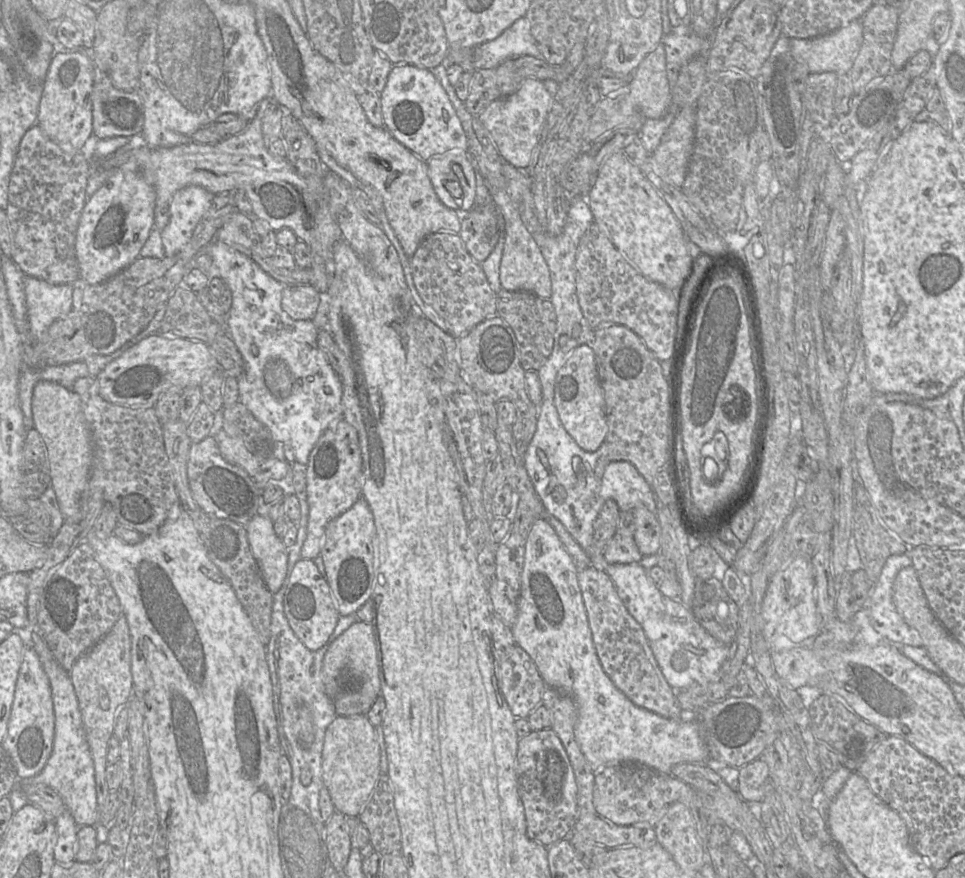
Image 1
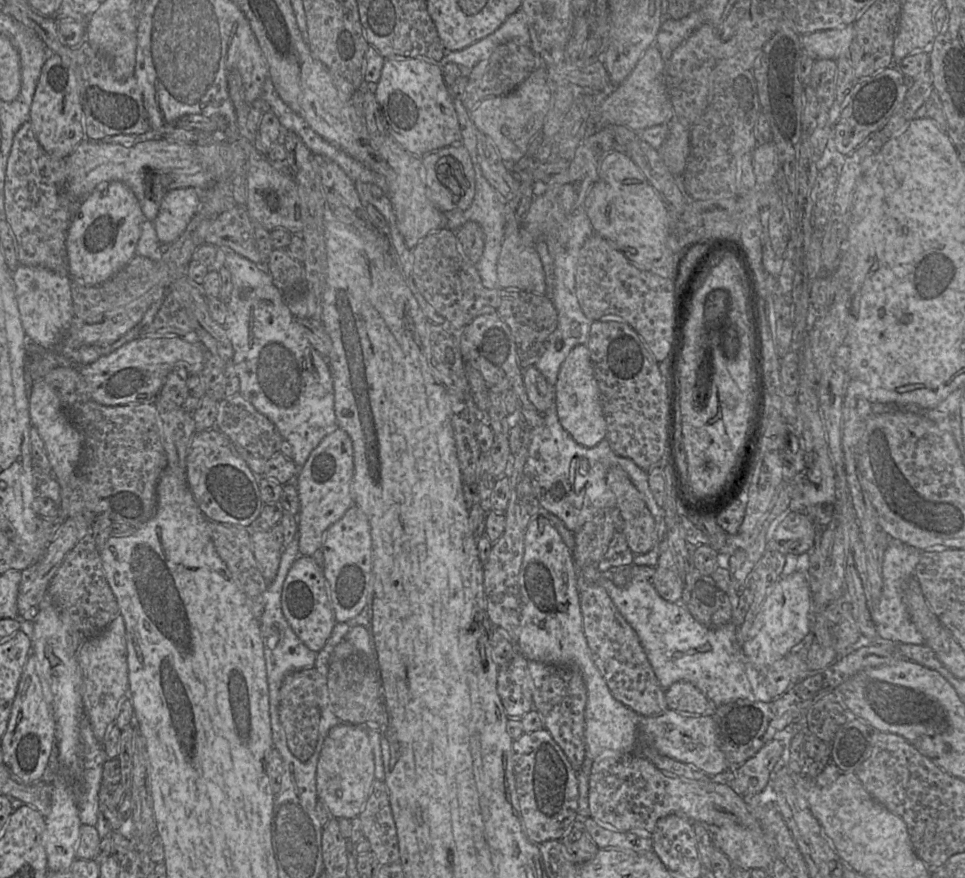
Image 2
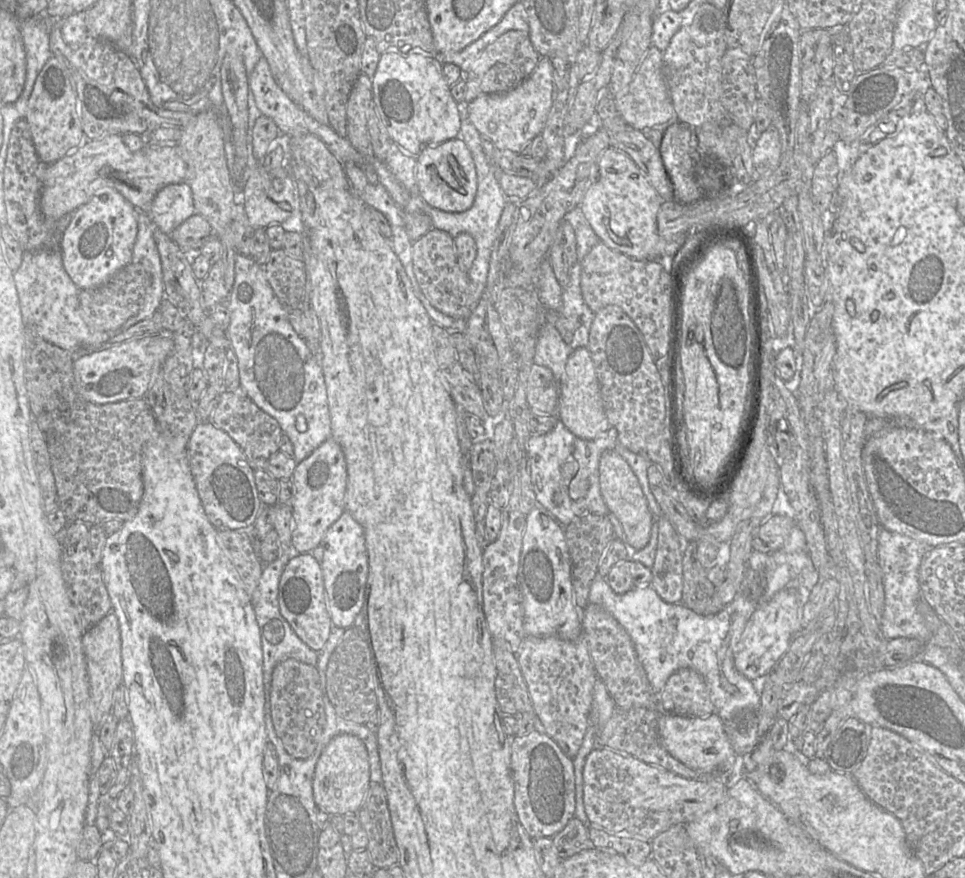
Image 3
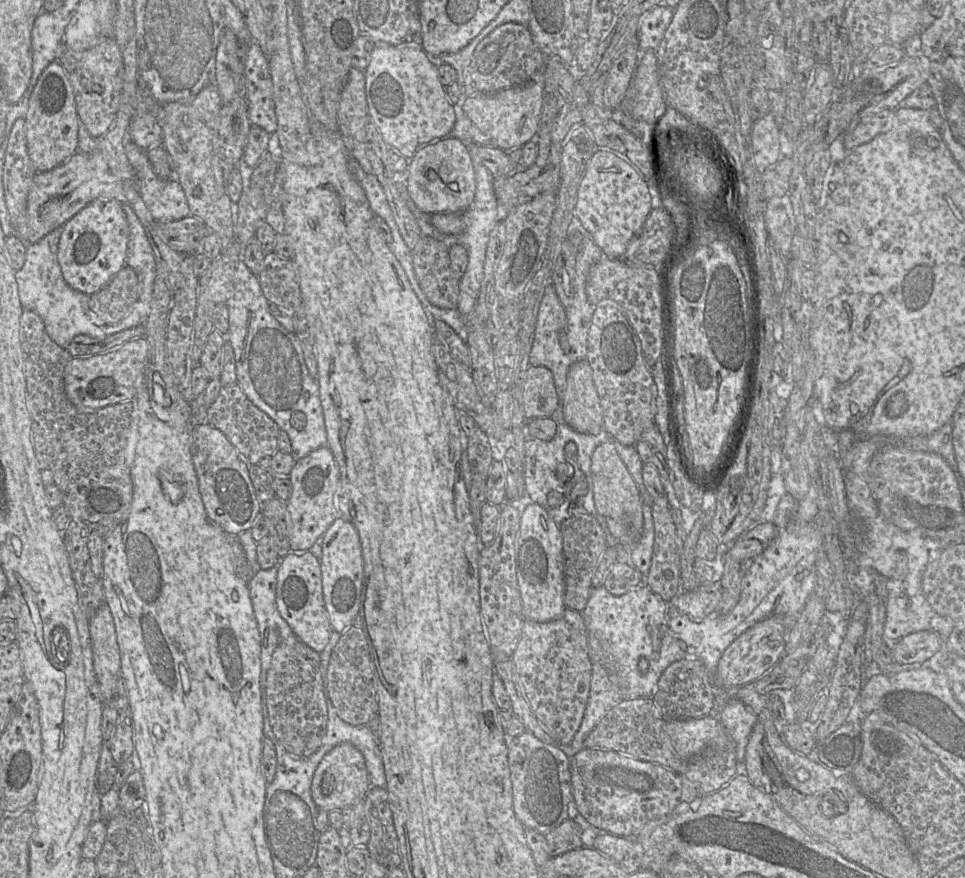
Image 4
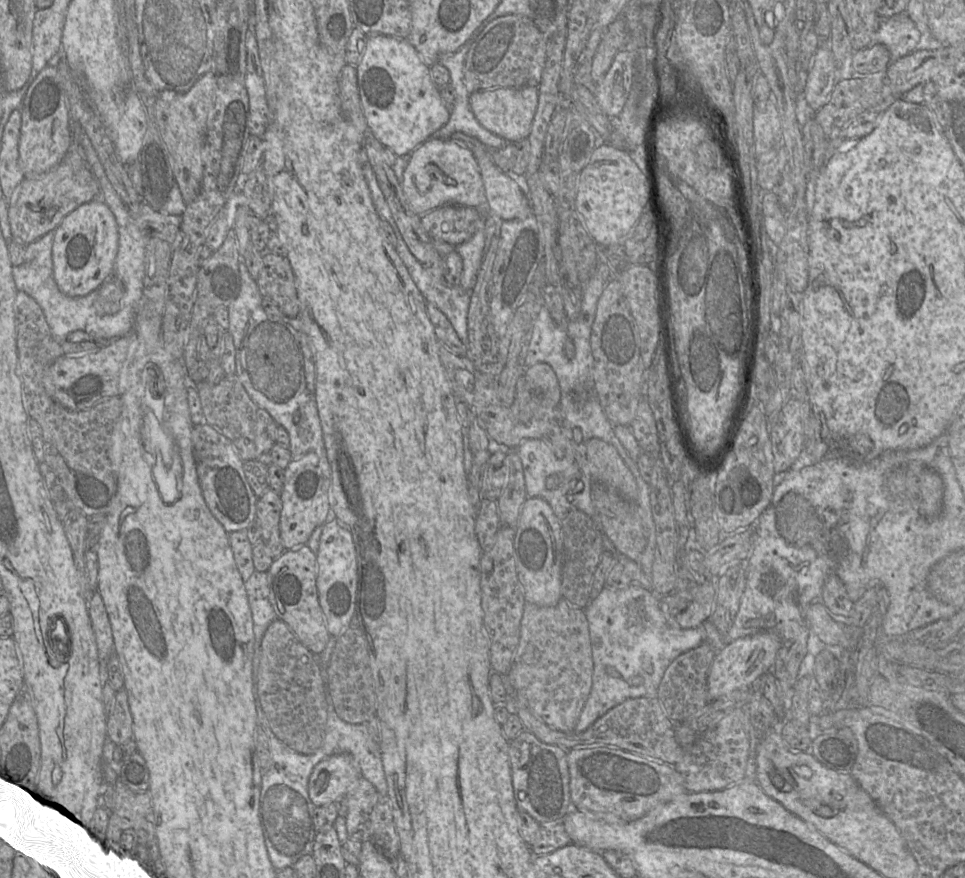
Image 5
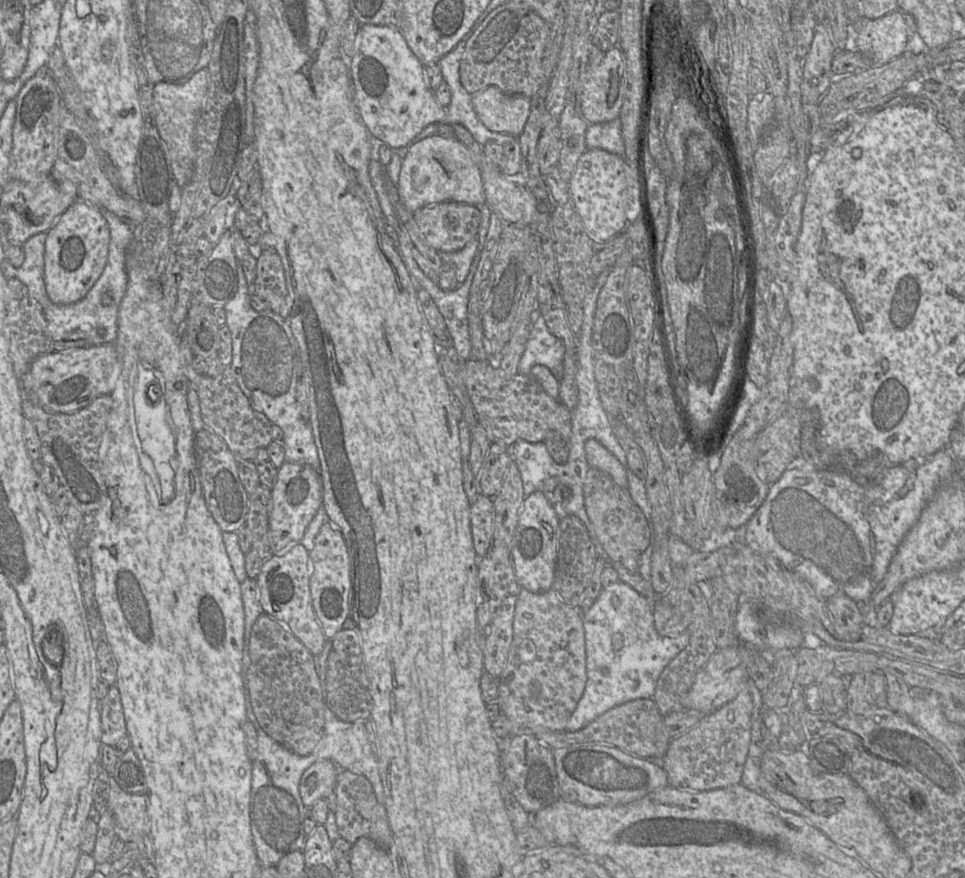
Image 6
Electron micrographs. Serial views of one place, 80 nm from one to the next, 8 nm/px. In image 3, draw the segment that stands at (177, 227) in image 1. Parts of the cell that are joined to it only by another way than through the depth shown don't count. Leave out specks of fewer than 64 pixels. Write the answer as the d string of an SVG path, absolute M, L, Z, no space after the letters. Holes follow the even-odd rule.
M185 183L169 184L154 197L149 216L166 235L196 214L191 187Z

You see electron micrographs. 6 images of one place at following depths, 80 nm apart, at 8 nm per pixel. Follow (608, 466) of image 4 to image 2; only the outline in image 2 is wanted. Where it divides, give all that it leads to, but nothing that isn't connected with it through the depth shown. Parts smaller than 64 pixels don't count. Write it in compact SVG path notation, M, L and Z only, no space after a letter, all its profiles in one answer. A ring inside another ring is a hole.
M620 466L609 468L606 484L616 498L623 534L635 554L649 552L663 537L663 521L657 523L642 495Z

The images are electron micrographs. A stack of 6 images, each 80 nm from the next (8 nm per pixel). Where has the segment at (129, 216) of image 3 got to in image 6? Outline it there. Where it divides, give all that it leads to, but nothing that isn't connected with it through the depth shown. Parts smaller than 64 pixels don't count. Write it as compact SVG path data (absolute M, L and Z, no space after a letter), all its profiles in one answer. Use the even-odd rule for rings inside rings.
M76 199L47 232L44 282L51 302L68 305L80 301L87 295L106 266L110 239L110 228L102 210L93 204Z

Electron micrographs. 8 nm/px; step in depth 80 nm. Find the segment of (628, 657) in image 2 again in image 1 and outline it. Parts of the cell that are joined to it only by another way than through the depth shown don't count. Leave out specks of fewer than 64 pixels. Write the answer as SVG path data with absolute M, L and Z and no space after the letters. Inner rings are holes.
M589 566L578 571L593 643L605 673L636 706L669 719L687 718L676 698L676 690L665 679L642 627L619 598L612 579L601 569Z

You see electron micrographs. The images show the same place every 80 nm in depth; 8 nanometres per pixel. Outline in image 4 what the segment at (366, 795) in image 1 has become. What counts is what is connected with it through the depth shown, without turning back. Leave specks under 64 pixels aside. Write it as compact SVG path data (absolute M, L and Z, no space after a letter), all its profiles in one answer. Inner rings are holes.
M349 743L331 749L318 764L311 783L311 797L318 809L341 811L363 801L371 785L362 753Z

